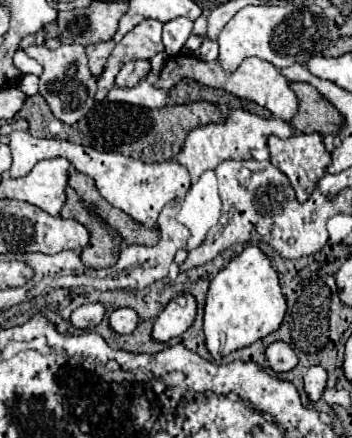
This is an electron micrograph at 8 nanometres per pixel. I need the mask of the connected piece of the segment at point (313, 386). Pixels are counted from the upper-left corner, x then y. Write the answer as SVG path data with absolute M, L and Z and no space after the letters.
M314 365L314 367L308 367L306 369L306 375L304 375L304 387L306 387L306 393L310 397L310 401L318 401L322 397L322 391L326 387L326 369L320 367L320 365Z

